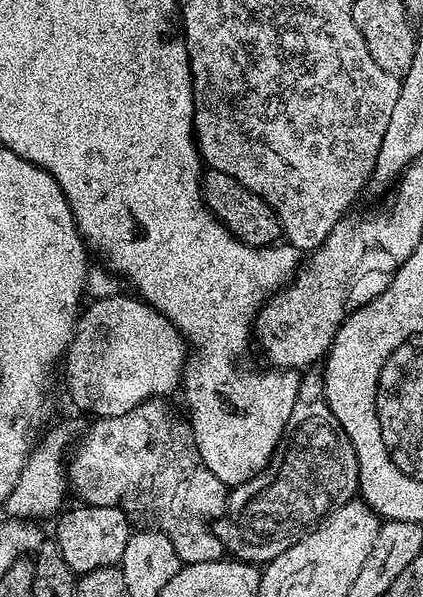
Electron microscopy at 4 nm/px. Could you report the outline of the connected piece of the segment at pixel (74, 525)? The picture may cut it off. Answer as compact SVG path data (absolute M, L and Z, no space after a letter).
M89 504L76 507L80 508L72 508L66 514L64 512L55 521L57 524L54 539L62 550L62 558L66 558L66 566L70 566L72 572L83 574L90 570L119 565L130 535L128 516L120 508L110 506Z

